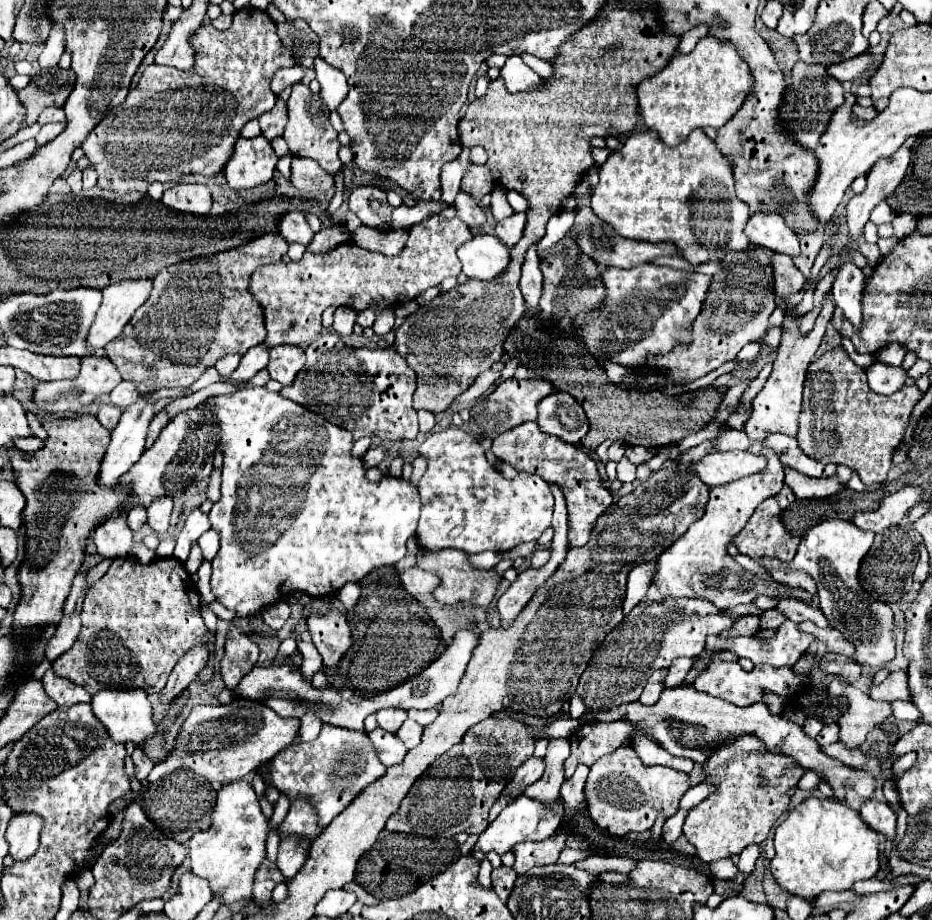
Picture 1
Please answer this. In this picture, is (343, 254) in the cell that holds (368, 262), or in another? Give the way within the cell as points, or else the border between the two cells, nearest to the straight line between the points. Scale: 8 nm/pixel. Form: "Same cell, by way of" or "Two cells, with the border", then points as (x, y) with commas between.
Same cell, by way of (356, 257)

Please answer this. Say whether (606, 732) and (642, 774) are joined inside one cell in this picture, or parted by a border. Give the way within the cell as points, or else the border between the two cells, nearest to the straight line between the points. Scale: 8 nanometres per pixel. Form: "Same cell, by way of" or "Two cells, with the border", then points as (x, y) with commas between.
Two cells, with the border (589, 766), (594, 765), (594, 763), (596, 763), (598, 759), (601, 759), (606, 755), (611, 755), (620, 747), (625, 747), (627, 744), (633, 744)

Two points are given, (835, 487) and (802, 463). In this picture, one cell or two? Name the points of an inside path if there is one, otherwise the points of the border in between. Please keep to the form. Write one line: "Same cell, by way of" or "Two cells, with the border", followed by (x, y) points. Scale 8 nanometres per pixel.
Two cells, with the border (785, 468), (792, 468), (798, 471), (798, 473), (801, 473), (802, 475), (812, 476), (815, 478), (826, 478), (837, 474)

